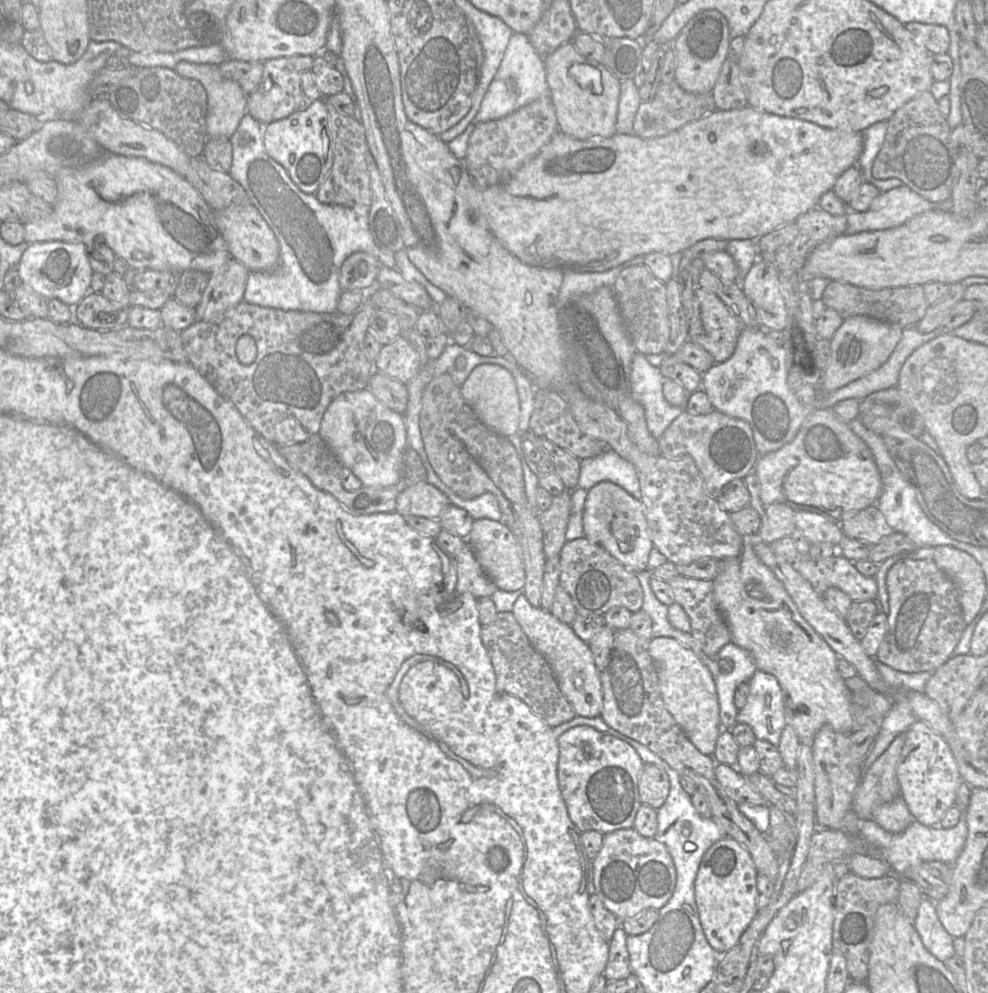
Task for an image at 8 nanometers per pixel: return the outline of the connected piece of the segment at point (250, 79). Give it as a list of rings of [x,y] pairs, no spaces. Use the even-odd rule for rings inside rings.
[[[227,59],[219,65],[224,78],[237,82],[245,94],[252,93],[261,81],[263,62],[245,62]]]

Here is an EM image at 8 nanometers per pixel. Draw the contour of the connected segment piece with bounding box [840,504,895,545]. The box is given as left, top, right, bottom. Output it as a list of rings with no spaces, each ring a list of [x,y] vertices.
[[[876,504],[853,513],[842,522],[840,528],[845,536],[870,545],[878,544],[895,532]]]

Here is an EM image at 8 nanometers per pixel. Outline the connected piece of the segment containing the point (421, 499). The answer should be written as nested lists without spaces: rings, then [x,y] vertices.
[[[427,482],[400,486],[396,512],[404,517],[439,519],[452,505],[448,497]]]

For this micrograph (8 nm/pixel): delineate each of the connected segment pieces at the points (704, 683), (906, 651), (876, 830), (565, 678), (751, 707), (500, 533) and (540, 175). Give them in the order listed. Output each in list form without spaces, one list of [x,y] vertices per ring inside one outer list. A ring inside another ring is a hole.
[[[652,638],[648,646],[665,708],[689,741],[702,754],[712,756],[721,731],[718,696],[712,674],[692,650],[674,638]]]
[[[904,558],[887,573],[888,630],[875,659],[904,673],[935,671],[950,659],[966,628],[953,580],[933,560]]]
[[[966,811],[962,812],[959,822],[952,828],[933,828],[913,821],[903,832],[890,833],[872,819],[859,819],[859,833],[897,875],[923,861],[940,861],[952,865],[959,857],[966,842],[968,833]]]
[[[524,594],[516,599],[511,612],[534,649],[551,667],[560,690],[576,715],[587,718],[600,716],[603,703],[602,684],[588,643],[582,641],[570,625],[559,621],[550,611],[532,606]]]
[[[756,670],[748,681],[748,687],[746,704],[738,711],[736,721],[749,725],[756,739],[778,748],[786,726],[780,685],[773,675]]]
[[[487,518],[474,520],[470,534],[465,539],[487,577],[499,590],[523,590],[525,585],[525,568],[521,547],[510,529],[499,521]]]
[[[749,105],[727,111],[716,109],[666,136],[653,139],[643,139],[635,134],[616,133],[608,138],[578,140],[558,131],[550,143],[507,182],[479,188],[479,214],[503,246],[528,266],[557,269],[562,272],[605,272],[637,256],[646,256],[654,252],[671,256],[707,238],[756,241],[782,225],[795,222],[801,215],[818,206],[821,196],[834,188],[836,180],[844,171],[857,165],[863,143],[862,133],[828,129],[810,121],[758,111]]]

